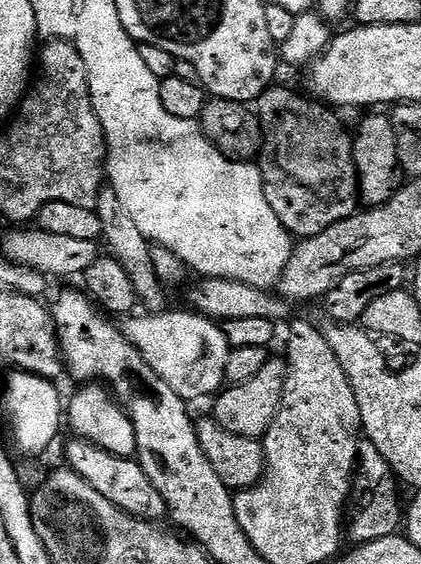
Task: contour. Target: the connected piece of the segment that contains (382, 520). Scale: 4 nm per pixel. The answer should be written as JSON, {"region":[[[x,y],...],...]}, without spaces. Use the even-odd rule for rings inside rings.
{"region":[[[366,444],[360,450],[359,460],[355,470],[355,476],[351,482],[351,508],[347,513],[347,537],[353,540],[354,546],[365,545],[368,541],[383,539],[394,536],[397,529],[403,525],[403,501],[401,505],[401,493],[397,490],[399,486],[398,478],[393,472],[393,468],[387,463],[387,459],[379,452],[374,445]]]}

